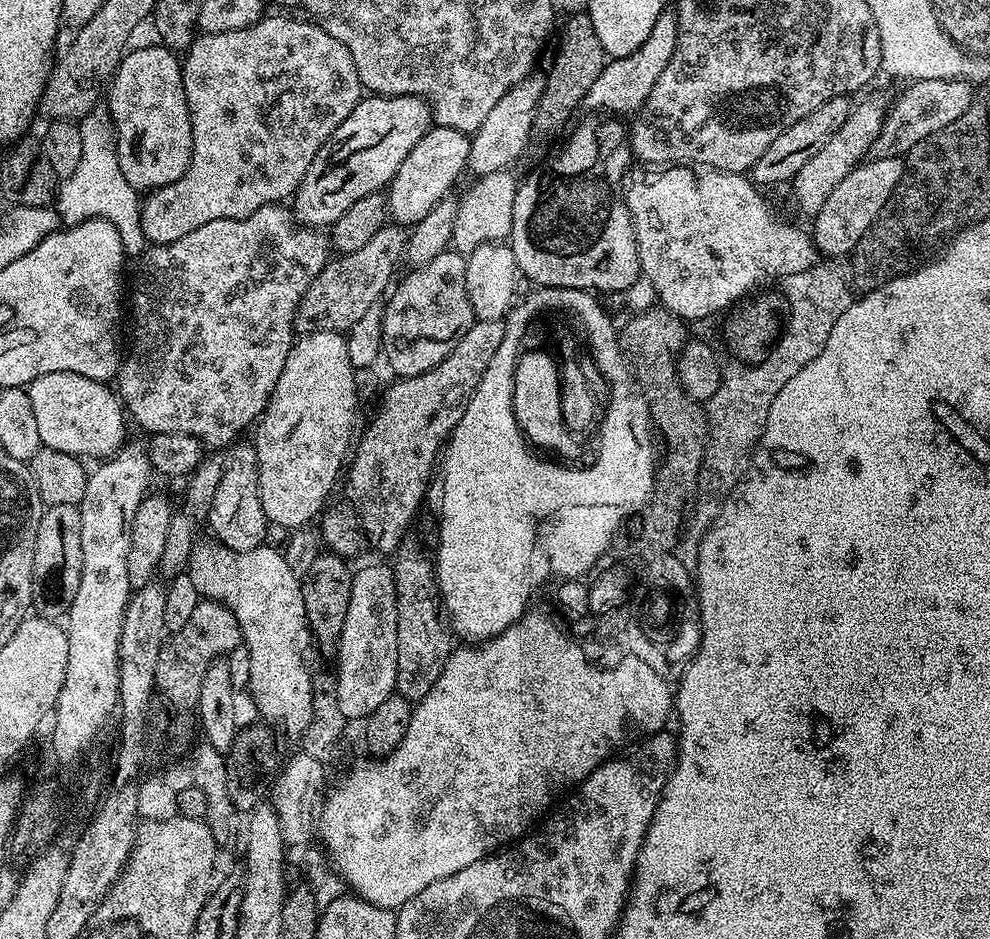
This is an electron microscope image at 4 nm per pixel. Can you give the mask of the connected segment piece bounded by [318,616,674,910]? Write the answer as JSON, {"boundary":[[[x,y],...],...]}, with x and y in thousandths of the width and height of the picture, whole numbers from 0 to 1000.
{"boundary":[[[534,656],[525,668],[512,669],[476,688],[478,690],[462,689],[454,694],[448,716],[442,722],[442,726],[434,731],[434,739],[419,747],[413,775],[399,799],[393,805],[387,806],[386,812],[380,807],[371,807],[372,809],[366,810],[365,814],[358,815],[348,824],[347,832],[336,839],[334,836],[326,849],[321,864],[321,890],[322,894],[327,894],[327,899],[331,902],[331,912],[335,915],[334,923],[342,930],[348,942],[359,953],[365,954],[378,965],[403,969],[407,963],[414,961],[414,956],[418,956],[418,952],[426,952],[426,948],[430,948],[434,939],[455,935],[455,931],[463,931],[463,927],[471,927],[471,922],[476,922],[478,918],[498,911],[502,905],[526,894],[538,881],[536,878],[551,868],[549,860],[559,859],[558,851],[562,847],[565,849],[585,837],[605,814],[619,808],[629,798],[632,788],[642,790],[655,781],[668,778],[674,772],[671,770],[674,769],[675,763],[677,767],[680,761],[680,734],[677,728],[675,733],[674,726],[658,711],[660,708],[656,704],[635,698],[624,703],[623,714],[620,716],[599,715],[594,705],[590,707],[582,687],[575,686],[574,682],[567,677],[565,670],[548,656]]]}

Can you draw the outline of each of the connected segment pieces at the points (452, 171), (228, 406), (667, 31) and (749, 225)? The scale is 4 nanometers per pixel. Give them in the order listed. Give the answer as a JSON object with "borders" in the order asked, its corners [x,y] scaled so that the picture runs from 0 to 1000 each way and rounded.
{"borders":[[[[437,134],[432,142],[410,164],[410,173],[402,177],[399,190],[391,197],[391,229],[405,241],[419,241],[438,224],[442,214],[449,212],[461,196],[461,191],[473,179],[476,148],[458,136]]],[[[286,216],[270,217],[248,232],[224,232],[216,236],[208,236],[208,241],[200,241],[200,245],[192,245],[188,253],[180,253],[180,258],[160,260],[151,263],[144,269],[145,282],[141,285],[141,295],[137,304],[131,307],[131,341],[133,337],[133,359],[128,359],[127,374],[121,384],[119,397],[119,421],[127,431],[128,438],[149,459],[183,460],[198,464],[206,475],[214,479],[226,479],[239,472],[246,459],[254,457],[267,441],[273,420],[281,407],[281,398],[285,398],[285,390],[289,390],[289,381],[297,365],[297,342],[299,331],[309,313],[309,309],[317,296],[333,276],[333,256],[330,250],[320,244],[304,241],[297,233],[296,227],[287,223]]],[[[670,12],[661,26],[657,38],[648,45],[646,51],[632,61],[615,63],[611,67],[608,79],[604,79],[600,92],[596,92],[596,96],[592,100],[589,114],[591,116],[607,115],[610,118],[607,120],[621,121],[626,126],[631,126],[630,124],[634,122],[637,125],[639,121],[645,120],[646,116],[651,114],[651,110],[655,108],[655,101],[661,92],[661,87],[665,87],[665,79],[669,79],[669,75],[677,66],[677,62],[683,52],[683,36],[682,12]]],[[[695,177],[651,182],[655,183],[639,182],[633,193],[634,226],[638,229],[646,289],[659,301],[667,318],[664,321],[680,337],[692,343],[711,341],[738,324],[744,325],[757,313],[768,309],[763,307],[779,298],[787,299],[810,288],[818,288],[826,279],[826,265],[819,250],[813,244],[811,247],[800,239],[791,239],[780,227],[771,207],[764,204],[768,202],[755,186],[722,181],[703,182]]]]}

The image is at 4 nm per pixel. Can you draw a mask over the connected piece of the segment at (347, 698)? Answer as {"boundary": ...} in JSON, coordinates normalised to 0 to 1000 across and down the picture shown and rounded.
{"boundary":[[[391,600],[372,601],[361,606],[356,613],[354,641],[338,708],[336,733],[341,739],[341,752],[348,768],[369,768],[388,745],[399,738],[401,707],[400,617]]]}

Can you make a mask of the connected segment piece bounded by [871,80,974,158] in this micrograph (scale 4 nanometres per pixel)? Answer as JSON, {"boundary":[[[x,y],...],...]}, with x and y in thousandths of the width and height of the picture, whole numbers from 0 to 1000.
{"boundary":[[[926,85],[918,88],[909,103],[900,108],[887,147],[881,152],[880,165],[914,167],[927,151],[947,143],[952,134],[960,134],[964,126],[972,126],[982,112],[984,94],[977,85]]]}

